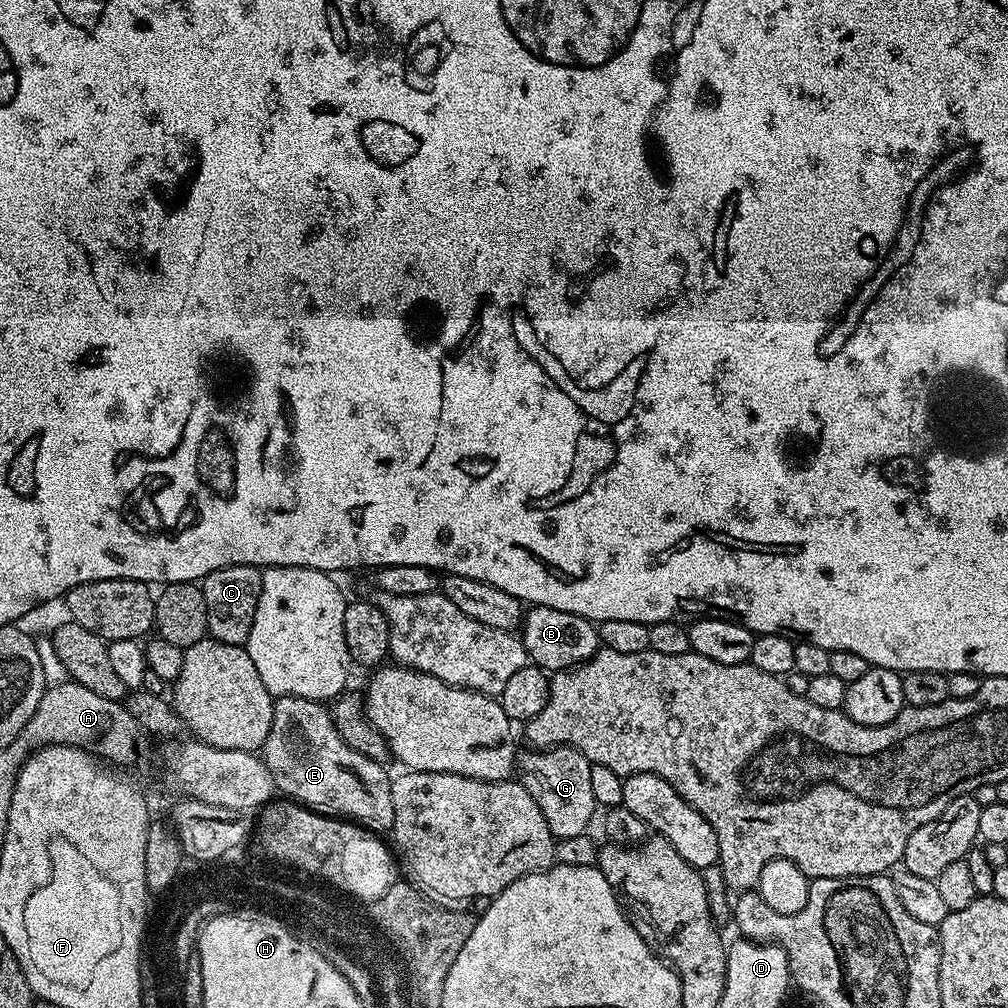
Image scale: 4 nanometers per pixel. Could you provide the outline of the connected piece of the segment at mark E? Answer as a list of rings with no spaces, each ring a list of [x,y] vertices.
[[[278,696],[274,703],[278,705],[278,714],[272,714],[270,734],[266,734],[262,749],[262,759],[266,770],[270,770],[273,785],[279,791],[281,788],[285,797],[307,805],[313,812],[353,821],[375,834],[387,833],[394,822],[394,798],[392,780],[384,773],[385,765],[362,754],[350,754],[338,738],[330,738],[330,748],[324,750],[320,744],[322,720],[318,718],[316,722],[318,730],[306,730],[306,714],[310,708],[306,706],[306,698]]]

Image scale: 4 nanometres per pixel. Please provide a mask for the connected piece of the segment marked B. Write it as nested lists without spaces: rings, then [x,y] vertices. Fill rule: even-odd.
[[[541,604],[529,607],[525,611],[518,635],[524,641],[524,649],[529,661],[549,674],[584,664],[602,647],[600,633],[593,621],[588,620],[585,616],[570,614],[566,610],[554,610],[550,606]]]

